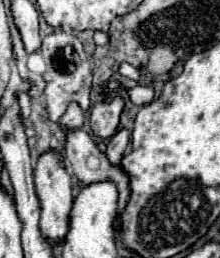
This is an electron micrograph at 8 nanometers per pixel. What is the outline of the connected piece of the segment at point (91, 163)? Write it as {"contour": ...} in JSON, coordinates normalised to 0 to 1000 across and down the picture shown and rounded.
{"contour":[[[309,504],[291,605],[300,605],[300,628],[318,628],[327,674],[373,713],[445,705],[455,690],[509,690],[545,736],[536,814],[573,806],[573,783],[591,767],[591,698],[545,643],[518,643],[491,628],[491,612],[436,574],[409,519],[391,519],[382,504]]]}

